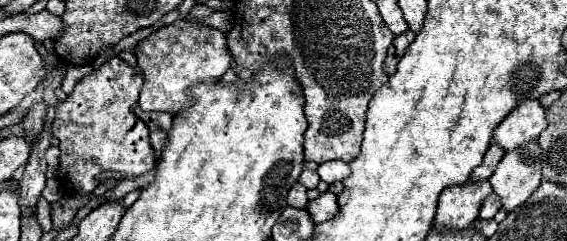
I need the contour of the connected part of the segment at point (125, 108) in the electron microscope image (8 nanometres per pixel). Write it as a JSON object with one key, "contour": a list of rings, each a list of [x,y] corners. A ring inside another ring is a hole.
{"contour":[[[114,56],[84,76],[66,102],[58,106],[52,124],[52,134],[60,140],[58,180],[70,196],[90,194],[100,184],[98,178],[112,172],[124,178],[136,178],[154,170],[156,154],[150,144],[150,130],[132,112],[142,82],[144,74],[140,68],[132,68]]]}

